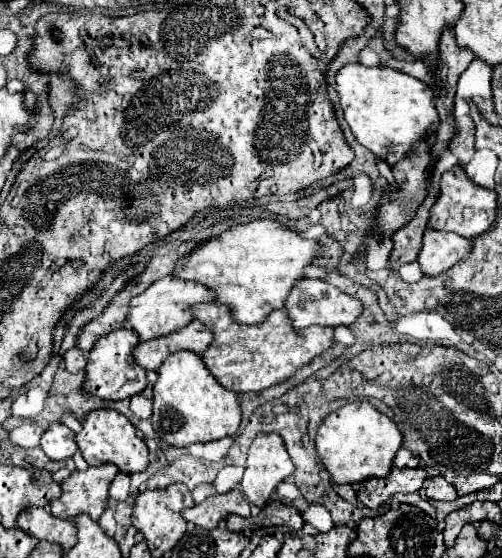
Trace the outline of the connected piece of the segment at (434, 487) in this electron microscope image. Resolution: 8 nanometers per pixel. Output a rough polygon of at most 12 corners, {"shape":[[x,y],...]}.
{"shape":[[443,477],[427,481],[427,497],[455,501],[457,493]]}

